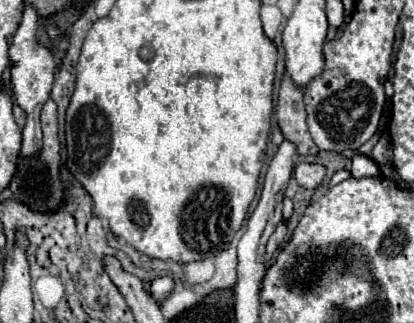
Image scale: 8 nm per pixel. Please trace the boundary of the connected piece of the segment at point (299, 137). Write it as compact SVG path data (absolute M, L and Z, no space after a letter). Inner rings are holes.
M284 76L282 86L280 86L280 96L278 96L278 126L284 134L284 140L292 142L296 146L298 156L306 154L316 154L318 146L314 144L308 126L306 126L306 110L304 110L304 94L294 82Z

